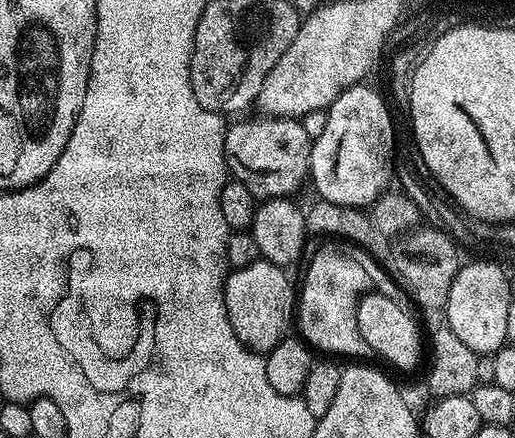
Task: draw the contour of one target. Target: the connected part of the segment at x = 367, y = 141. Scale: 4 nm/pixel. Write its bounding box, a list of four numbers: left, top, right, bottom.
[309,85,393,208]

